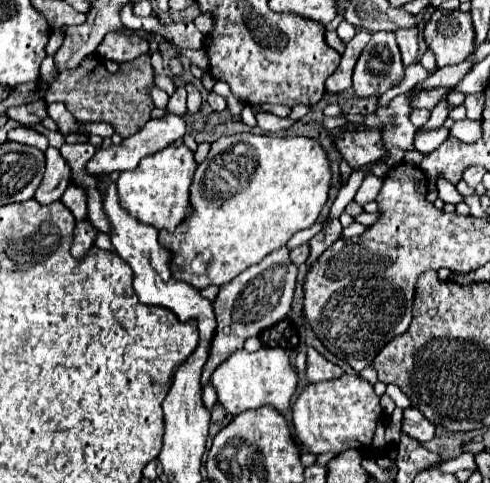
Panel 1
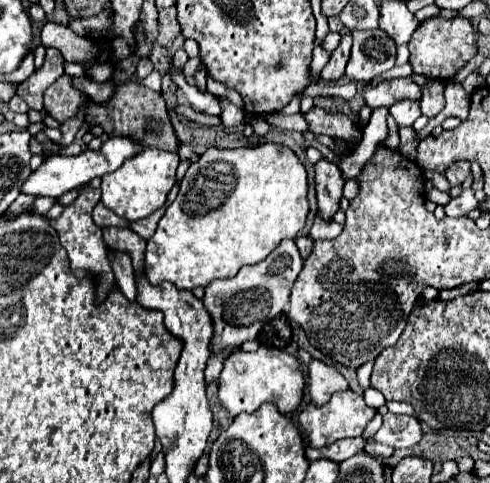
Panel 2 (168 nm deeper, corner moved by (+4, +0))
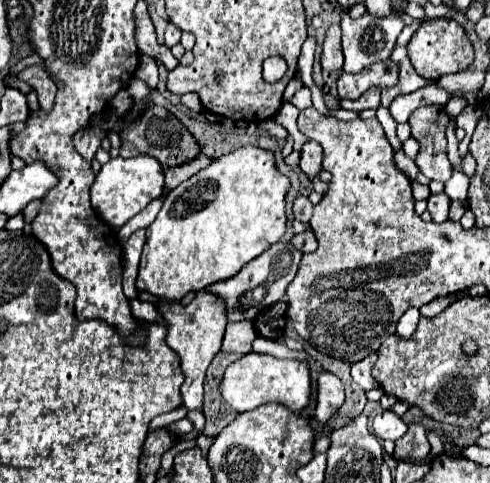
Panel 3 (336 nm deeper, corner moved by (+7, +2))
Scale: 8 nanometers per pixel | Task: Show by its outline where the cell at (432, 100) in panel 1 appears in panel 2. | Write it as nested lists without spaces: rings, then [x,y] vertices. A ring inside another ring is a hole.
[[[387,79],[387,81],[381,81],[379,85],[369,85],[367,83],[361,91],[361,97],[373,109],[383,107],[383,105],[391,107],[393,103],[397,103],[401,99],[419,101],[421,99],[421,89],[411,79]]]

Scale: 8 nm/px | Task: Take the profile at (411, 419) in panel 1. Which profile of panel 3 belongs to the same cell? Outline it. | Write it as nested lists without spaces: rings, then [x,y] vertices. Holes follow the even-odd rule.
[[[382,411],[374,417],[374,435],[378,439],[396,441],[406,433],[408,425],[394,411]]]

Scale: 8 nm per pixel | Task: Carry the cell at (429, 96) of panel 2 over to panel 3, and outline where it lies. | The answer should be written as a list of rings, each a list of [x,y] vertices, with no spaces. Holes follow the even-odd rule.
[[[442,105],[420,107],[412,113],[408,123],[412,135],[420,141],[420,153],[416,157],[418,169],[430,179],[448,181],[452,177],[452,165],[446,155],[446,109]]]

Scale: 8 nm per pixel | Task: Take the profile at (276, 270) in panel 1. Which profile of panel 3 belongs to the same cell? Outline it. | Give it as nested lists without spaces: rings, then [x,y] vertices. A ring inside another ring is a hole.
[[[274,243],[270,249],[266,249],[260,257],[256,257],[252,263],[246,263],[238,275],[224,279],[220,283],[214,283],[210,287],[206,287],[206,291],[210,291],[212,295],[224,299],[226,303],[226,317],[228,323],[236,323],[236,321],[252,321],[260,311],[264,311],[266,307],[278,303],[284,299],[286,295],[286,285],[294,279],[296,271],[298,271],[298,263],[300,263],[302,253],[292,247],[290,243]]]

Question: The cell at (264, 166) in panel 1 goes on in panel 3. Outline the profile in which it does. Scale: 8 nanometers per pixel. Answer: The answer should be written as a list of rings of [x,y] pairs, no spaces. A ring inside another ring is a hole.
[[[246,145],[228,155],[212,159],[206,169],[200,169],[196,175],[168,193],[158,217],[146,229],[146,245],[136,279],[138,291],[144,289],[156,297],[180,301],[188,291],[200,291],[216,281],[234,277],[248,261],[264,253],[284,235],[288,189],[290,179],[278,171],[274,153],[268,149]]]

